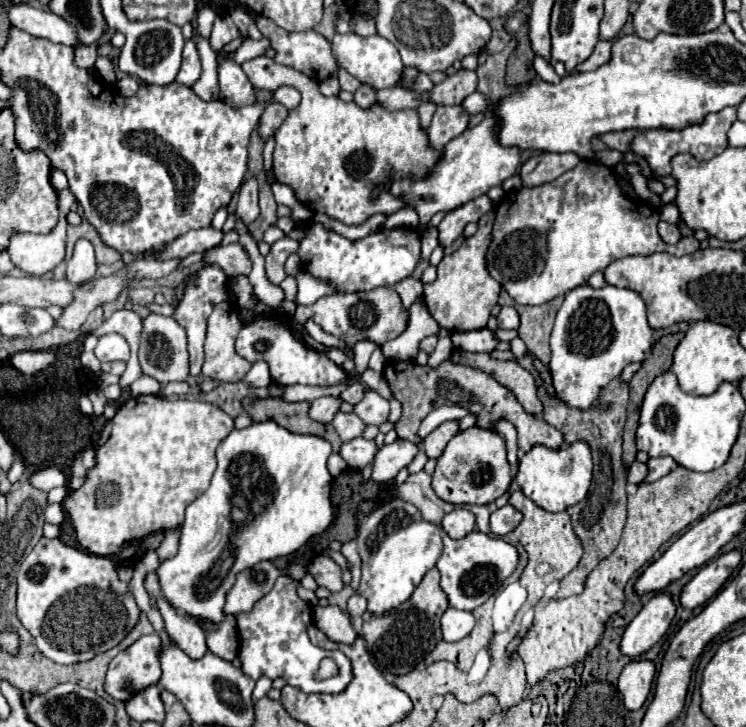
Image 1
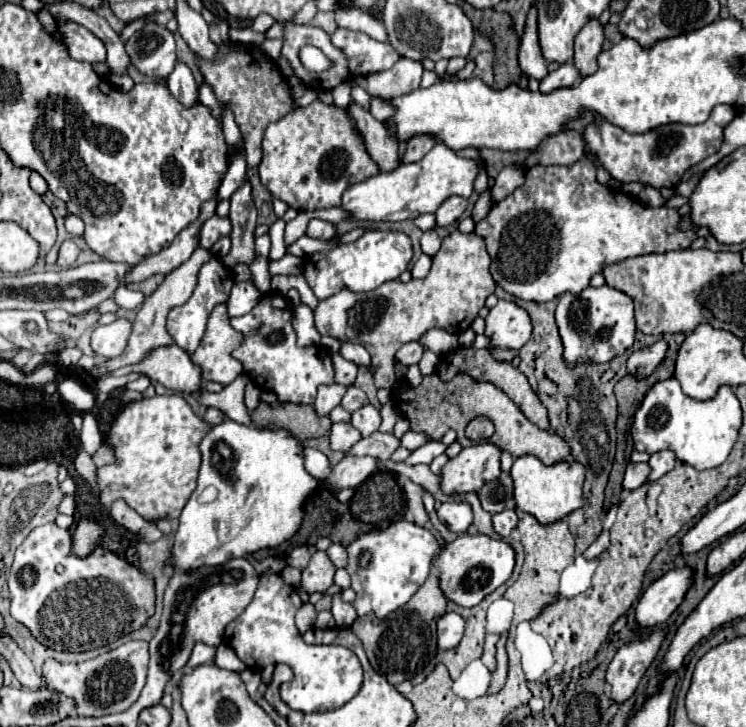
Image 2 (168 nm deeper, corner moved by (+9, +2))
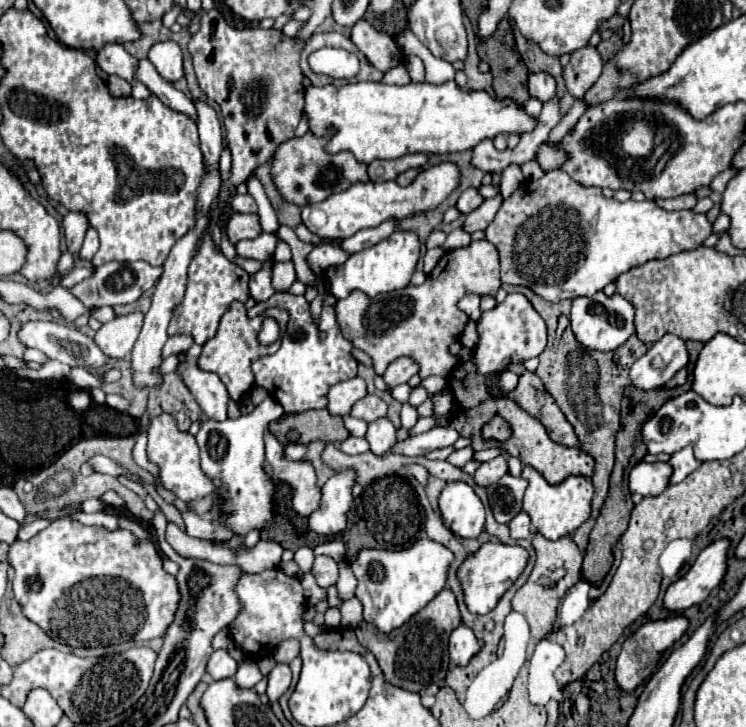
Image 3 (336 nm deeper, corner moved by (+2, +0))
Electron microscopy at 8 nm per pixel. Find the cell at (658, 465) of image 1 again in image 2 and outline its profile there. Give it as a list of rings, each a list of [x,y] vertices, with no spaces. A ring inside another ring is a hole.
[[[671,451],[653,453],[649,459],[649,467],[651,467],[649,481],[657,481],[659,477],[663,477],[665,473],[669,473],[675,467],[675,455]]]

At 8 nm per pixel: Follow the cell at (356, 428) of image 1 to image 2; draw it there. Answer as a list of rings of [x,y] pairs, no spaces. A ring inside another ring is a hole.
[[[333,423],[329,437],[331,437],[331,449],[347,453],[351,445],[361,439],[361,433],[351,423]]]

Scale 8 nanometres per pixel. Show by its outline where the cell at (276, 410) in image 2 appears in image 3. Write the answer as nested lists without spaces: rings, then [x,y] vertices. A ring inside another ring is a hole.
[[[312,409],[296,415],[284,415],[282,419],[270,423],[270,431],[282,445],[308,445],[312,441],[342,443],[350,437],[342,417],[330,415],[328,409]]]

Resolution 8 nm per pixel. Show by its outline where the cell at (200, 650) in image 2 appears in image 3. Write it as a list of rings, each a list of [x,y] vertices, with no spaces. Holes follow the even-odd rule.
[[[220,649],[220,651],[212,653],[212,657],[208,661],[208,673],[212,675],[214,681],[234,677],[236,671],[238,671],[238,663],[228,655],[226,649]]]

